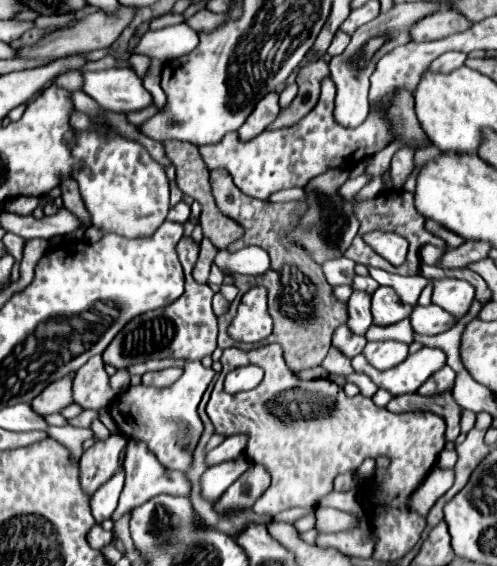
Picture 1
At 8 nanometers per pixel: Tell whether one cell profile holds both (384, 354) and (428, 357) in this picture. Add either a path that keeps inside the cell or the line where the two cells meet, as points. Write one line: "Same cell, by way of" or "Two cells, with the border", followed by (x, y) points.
Two cells, with the border (362, 353), (376, 370), (381, 371), (400, 364), (409, 354)

